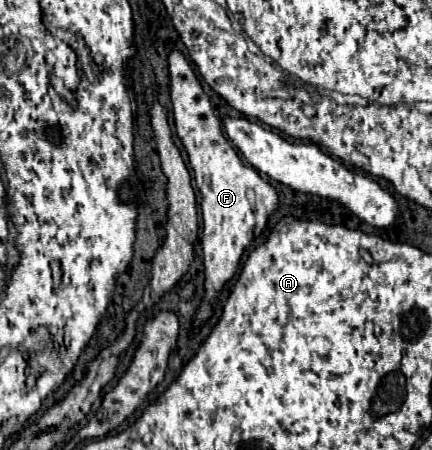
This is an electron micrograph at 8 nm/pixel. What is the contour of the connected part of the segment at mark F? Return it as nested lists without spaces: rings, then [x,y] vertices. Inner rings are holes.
[[[169,51],[169,81],[175,131],[181,139],[189,165],[195,173],[195,183],[201,193],[201,219],[203,219],[203,263],[205,263],[205,299],[197,311],[195,323],[203,323],[211,315],[211,303],[217,297],[225,281],[229,281],[237,267],[245,247],[265,229],[271,213],[277,209],[277,191],[259,177],[259,173],[243,165],[237,151],[231,147],[223,133],[223,125],[215,115],[209,97],[193,73],[189,61],[181,51]],[[249,193],[249,195],[247,195]]]

